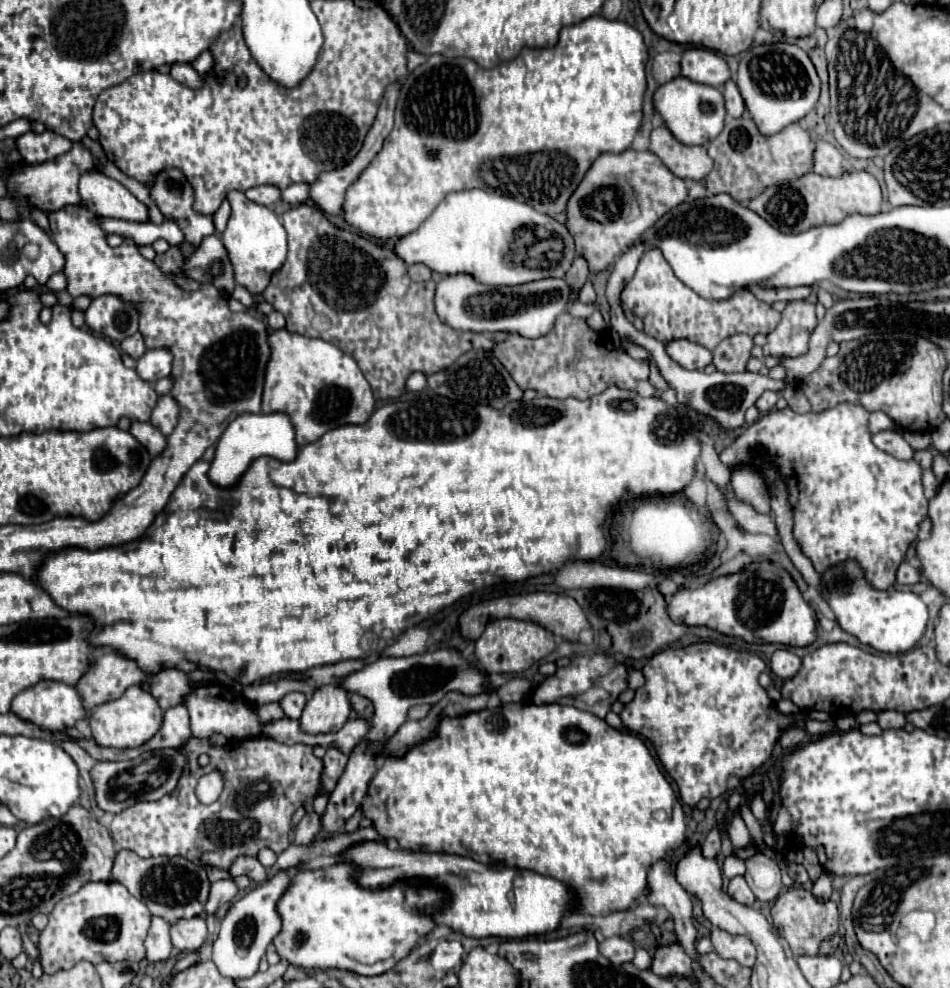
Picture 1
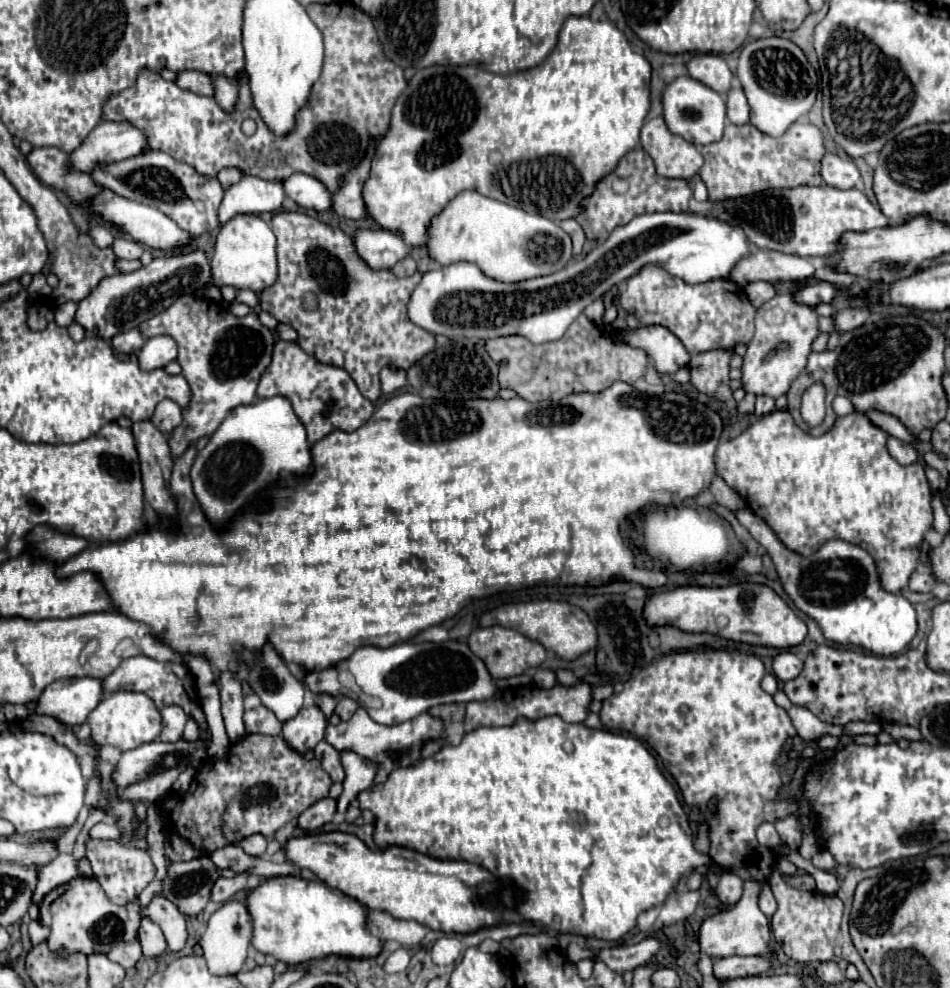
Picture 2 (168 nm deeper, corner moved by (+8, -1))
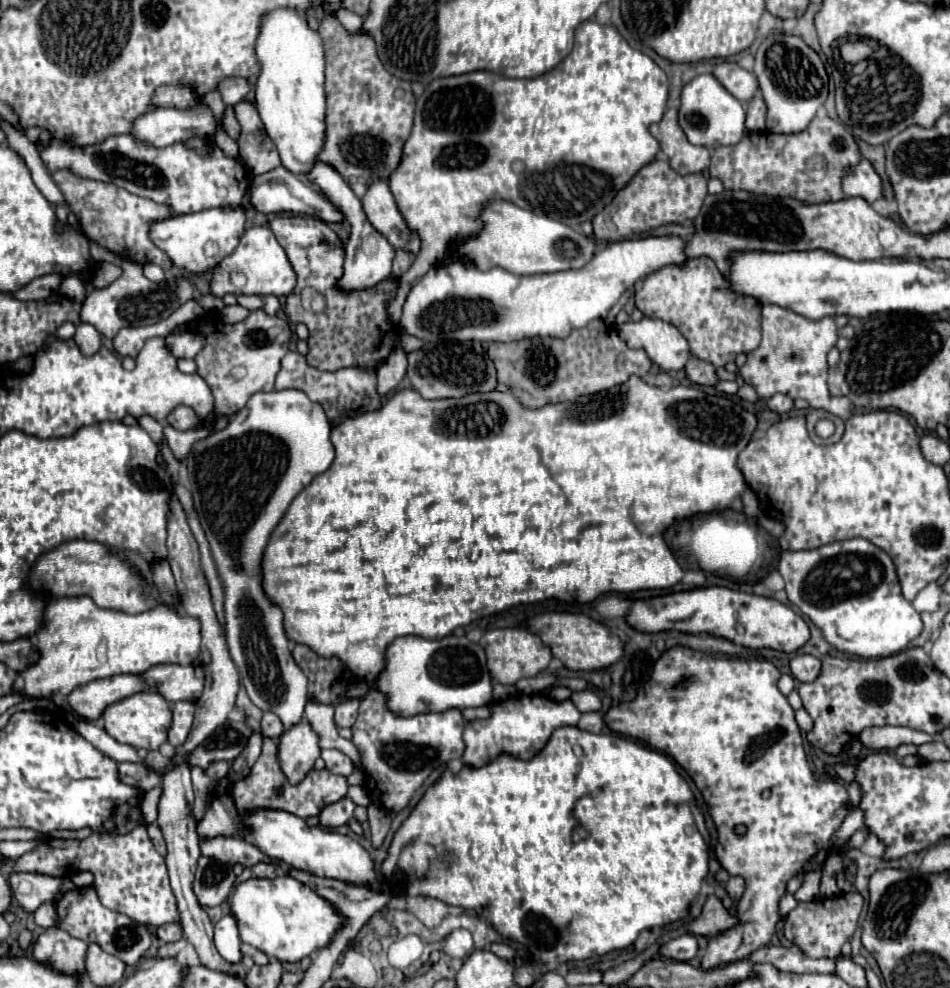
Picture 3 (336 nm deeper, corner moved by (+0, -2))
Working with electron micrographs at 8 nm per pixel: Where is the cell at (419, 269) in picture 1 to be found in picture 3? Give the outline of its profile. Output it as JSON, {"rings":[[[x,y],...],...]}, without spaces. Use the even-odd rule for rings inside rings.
{"rings":[[[396,250],[396,258],[392,260],[392,274],[396,276],[396,278],[400,278],[406,270],[408,270],[408,266],[410,266],[410,262],[412,262],[412,254],[410,252],[406,252],[406,250]]]}

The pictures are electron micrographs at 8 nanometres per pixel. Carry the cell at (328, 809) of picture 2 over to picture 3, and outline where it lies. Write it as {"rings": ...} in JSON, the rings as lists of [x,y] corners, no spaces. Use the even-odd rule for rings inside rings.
{"rings":[[[342,798],[342,800],[326,806],[320,812],[320,824],[324,828],[338,828],[338,826],[346,824],[352,818],[354,808],[356,808],[356,804],[350,798]]]}

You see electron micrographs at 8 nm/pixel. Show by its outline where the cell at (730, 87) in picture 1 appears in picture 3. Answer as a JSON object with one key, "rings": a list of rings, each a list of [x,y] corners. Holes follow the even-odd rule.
{"rings":[[[754,96],[750,100],[750,108],[746,114],[746,128],[750,132],[764,132],[766,130],[766,102],[762,96]]]}

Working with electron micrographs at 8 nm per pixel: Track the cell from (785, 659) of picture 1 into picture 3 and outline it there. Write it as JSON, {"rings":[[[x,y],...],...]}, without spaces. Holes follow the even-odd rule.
{"rings":[[[796,656],[792,662],[790,662],[790,670],[792,670],[792,676],[798,680],[798,682],[814,682],[818,676],[820,676],[820,666],[822,662],[814,656]]]}

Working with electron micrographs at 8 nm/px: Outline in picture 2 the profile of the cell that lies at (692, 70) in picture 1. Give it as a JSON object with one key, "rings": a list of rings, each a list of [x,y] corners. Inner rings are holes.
{"rings":[[[694,55],[686,63],[686,69],[692,79],[708,85],[716,93],[726,93],[730,89],[732,73],[720,55]]]}

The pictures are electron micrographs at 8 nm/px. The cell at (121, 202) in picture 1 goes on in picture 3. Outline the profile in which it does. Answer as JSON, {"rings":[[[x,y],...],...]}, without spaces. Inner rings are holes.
{"rings":[[[220,206],[198,214],[180,214],[162,222],[154,222],[150,228],[150,238],[170,256],[174,266],[184,268],[190,274],[202,276],[204,272],[218,266],[228,254],[232,254],[232,250],[238,246],[240,236],[246,230],[246,222],[248,214],[244,206]]]}

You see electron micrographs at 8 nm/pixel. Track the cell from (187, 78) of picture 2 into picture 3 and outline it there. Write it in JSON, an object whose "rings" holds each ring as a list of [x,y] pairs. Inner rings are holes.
{"rings":[[[224,78],[224,82],[218,86],[218,90],[222,92],[224,104],[238,104],[238,102],[246,100],[246,96],[250,92],[250,84],[246,78]]]}

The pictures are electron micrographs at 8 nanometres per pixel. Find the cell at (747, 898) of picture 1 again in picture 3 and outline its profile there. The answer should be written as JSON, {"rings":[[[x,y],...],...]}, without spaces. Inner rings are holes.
{"rings":[[[732,876],[732,878],[726,882],[726,892],[730,894],[732,900],[740,900],[742,894],[744,894],[744,888],[746,888],[746,882],[744,882],[744,878],[740,878],[740,876]]]}

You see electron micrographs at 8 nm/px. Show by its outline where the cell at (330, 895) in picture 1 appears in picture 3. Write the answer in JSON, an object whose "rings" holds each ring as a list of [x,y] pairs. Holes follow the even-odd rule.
{"rings":[[[278,876],[272,880],[250,878],[248,882],[240,882],[226,902],[230,914],[238,922],[240,940],[280,962],[300,962],[308,958],[318,948],[324,948],[342,924],[342,916],[328,900],[320,898],[292,876]]]}

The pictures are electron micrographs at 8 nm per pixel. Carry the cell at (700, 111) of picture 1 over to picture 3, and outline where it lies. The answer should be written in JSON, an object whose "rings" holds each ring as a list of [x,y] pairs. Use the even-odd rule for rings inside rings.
{"rings":[[[700,74],[684,86],[678,118],[688,140],[706,148],[738,144],[746,134],[746,112],[742,104],[712,74]]]}

